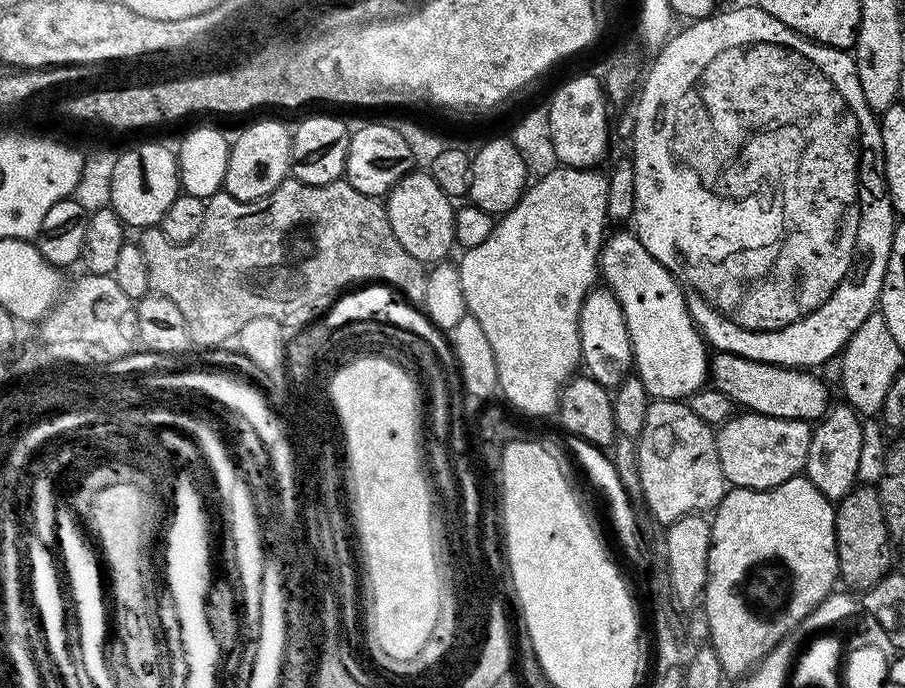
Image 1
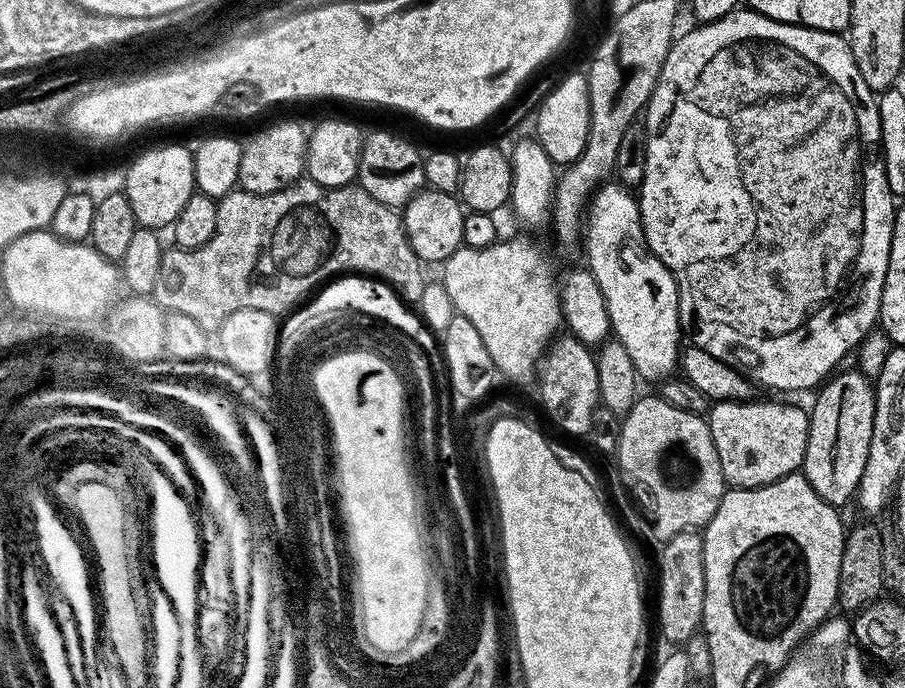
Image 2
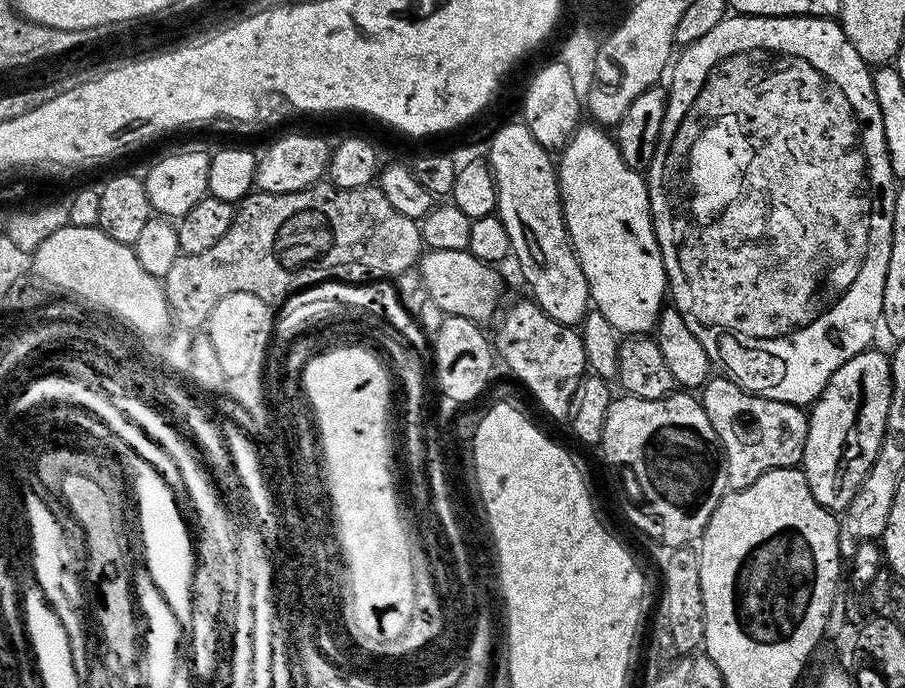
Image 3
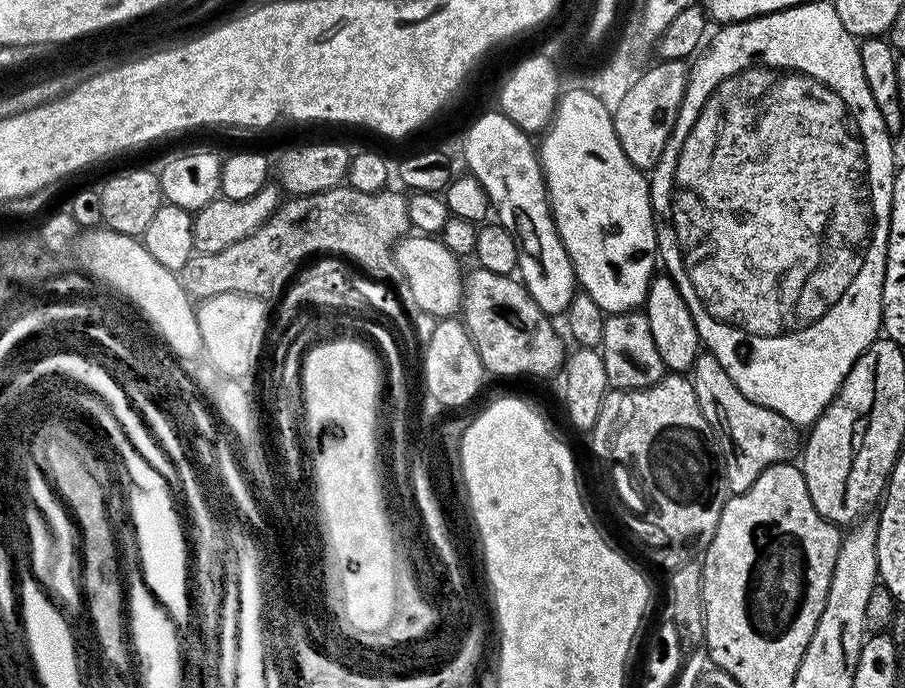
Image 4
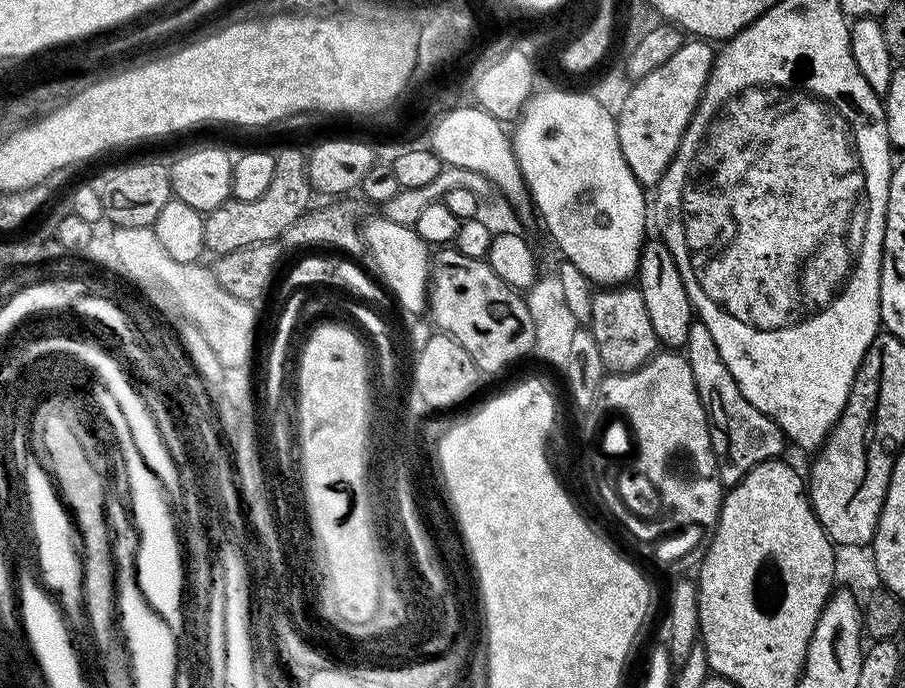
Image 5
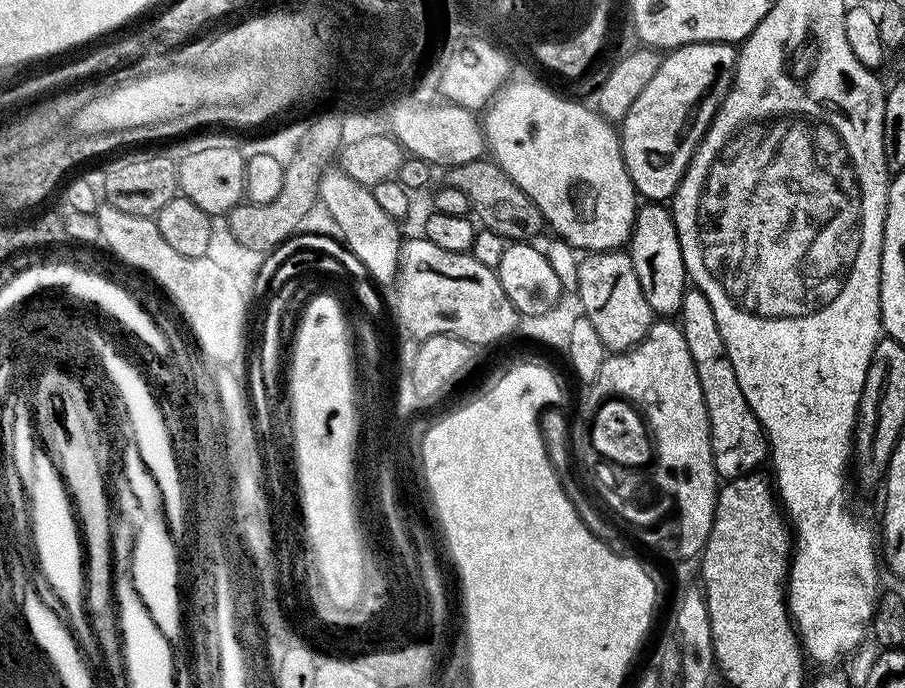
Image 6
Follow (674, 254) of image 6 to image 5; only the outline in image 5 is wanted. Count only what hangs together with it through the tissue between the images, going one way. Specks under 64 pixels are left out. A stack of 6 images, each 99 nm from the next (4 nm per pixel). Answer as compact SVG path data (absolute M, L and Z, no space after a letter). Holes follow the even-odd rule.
M652 239L645 243L640 252L638 287L642 294L642 302L646 302L646 311L650 314L657 341L665 349L680 350L688 341L690 326L694 322L694 309L686 294L682 274L678 274L678 262L674 262L674 254L670 254L671 246L671 243Z

